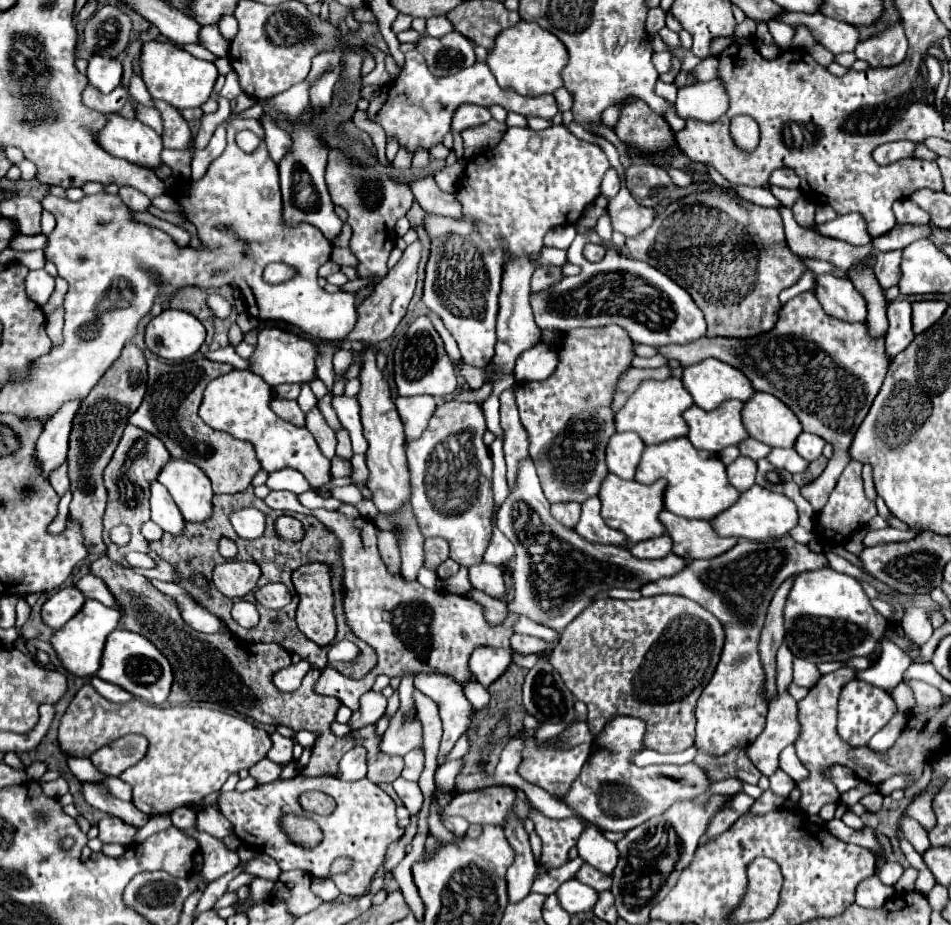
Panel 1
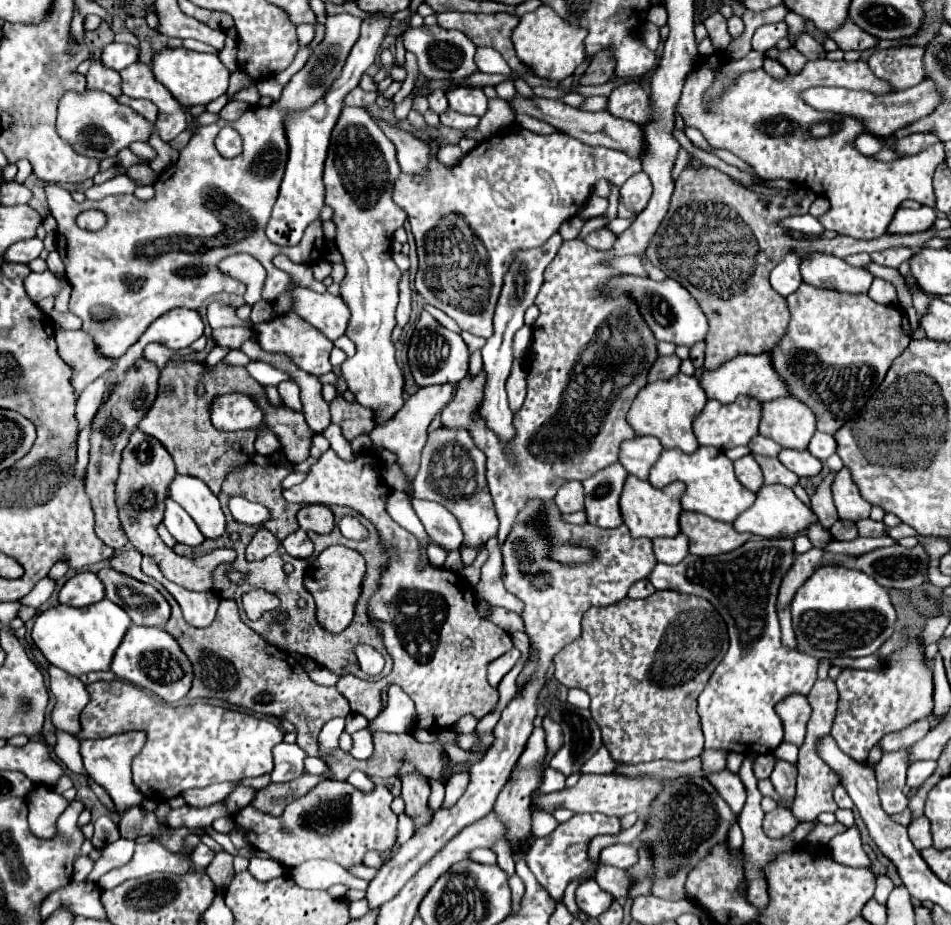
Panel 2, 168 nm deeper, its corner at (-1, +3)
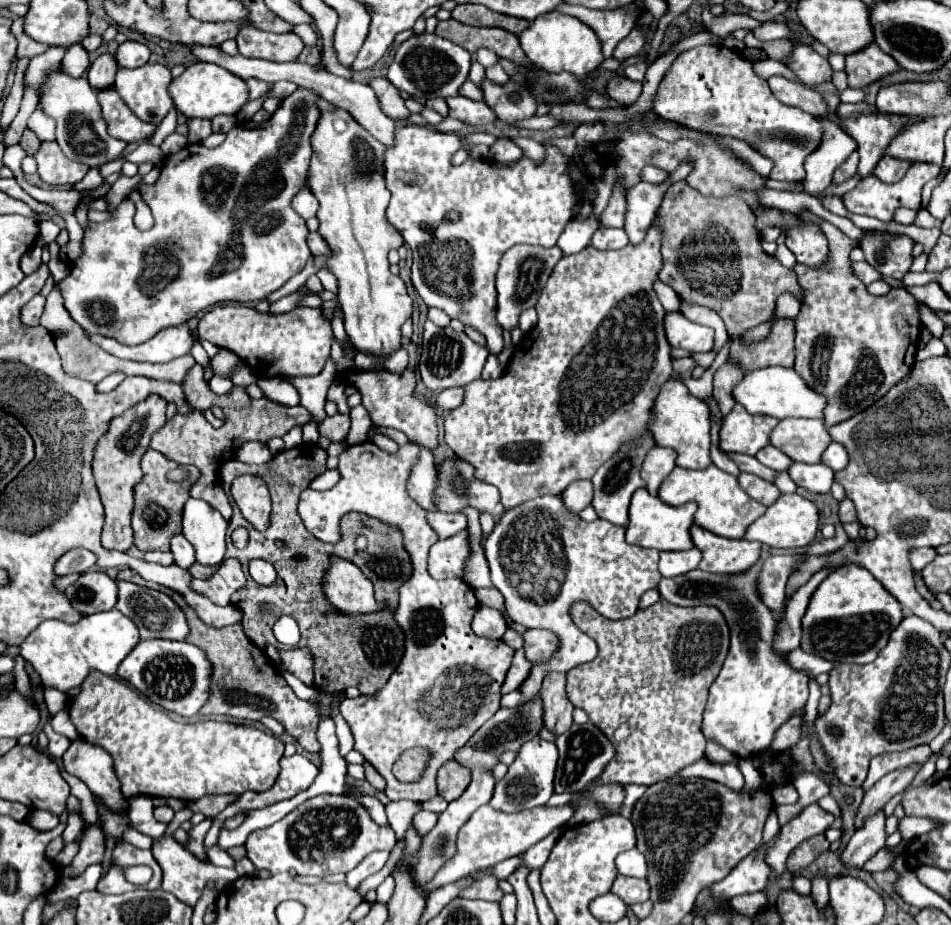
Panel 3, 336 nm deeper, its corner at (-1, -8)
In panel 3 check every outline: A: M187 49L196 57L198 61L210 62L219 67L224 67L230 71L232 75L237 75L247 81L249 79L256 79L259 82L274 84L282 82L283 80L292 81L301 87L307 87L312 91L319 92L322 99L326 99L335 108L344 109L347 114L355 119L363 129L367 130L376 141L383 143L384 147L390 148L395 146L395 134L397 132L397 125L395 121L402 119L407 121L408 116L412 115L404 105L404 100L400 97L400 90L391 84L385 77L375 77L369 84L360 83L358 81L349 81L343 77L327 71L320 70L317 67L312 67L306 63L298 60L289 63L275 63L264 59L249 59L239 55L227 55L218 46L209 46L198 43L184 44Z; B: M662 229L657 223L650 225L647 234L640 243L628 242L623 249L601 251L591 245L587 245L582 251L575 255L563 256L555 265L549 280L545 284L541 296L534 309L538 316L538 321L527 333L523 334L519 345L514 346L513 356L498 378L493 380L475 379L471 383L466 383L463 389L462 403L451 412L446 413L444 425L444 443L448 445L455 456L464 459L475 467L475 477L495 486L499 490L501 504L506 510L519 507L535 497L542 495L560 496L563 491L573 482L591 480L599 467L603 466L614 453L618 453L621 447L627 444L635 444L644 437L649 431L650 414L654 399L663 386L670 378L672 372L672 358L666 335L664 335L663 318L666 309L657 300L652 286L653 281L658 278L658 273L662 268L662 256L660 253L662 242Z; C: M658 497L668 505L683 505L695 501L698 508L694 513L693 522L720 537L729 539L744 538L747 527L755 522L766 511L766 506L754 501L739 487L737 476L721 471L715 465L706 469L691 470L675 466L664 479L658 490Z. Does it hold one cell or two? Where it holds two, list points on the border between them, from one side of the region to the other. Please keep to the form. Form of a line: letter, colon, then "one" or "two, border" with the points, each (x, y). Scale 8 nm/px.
A: two, border (367, 84), (377, 96), (380, 107), (395, 120)
B: one
C: one

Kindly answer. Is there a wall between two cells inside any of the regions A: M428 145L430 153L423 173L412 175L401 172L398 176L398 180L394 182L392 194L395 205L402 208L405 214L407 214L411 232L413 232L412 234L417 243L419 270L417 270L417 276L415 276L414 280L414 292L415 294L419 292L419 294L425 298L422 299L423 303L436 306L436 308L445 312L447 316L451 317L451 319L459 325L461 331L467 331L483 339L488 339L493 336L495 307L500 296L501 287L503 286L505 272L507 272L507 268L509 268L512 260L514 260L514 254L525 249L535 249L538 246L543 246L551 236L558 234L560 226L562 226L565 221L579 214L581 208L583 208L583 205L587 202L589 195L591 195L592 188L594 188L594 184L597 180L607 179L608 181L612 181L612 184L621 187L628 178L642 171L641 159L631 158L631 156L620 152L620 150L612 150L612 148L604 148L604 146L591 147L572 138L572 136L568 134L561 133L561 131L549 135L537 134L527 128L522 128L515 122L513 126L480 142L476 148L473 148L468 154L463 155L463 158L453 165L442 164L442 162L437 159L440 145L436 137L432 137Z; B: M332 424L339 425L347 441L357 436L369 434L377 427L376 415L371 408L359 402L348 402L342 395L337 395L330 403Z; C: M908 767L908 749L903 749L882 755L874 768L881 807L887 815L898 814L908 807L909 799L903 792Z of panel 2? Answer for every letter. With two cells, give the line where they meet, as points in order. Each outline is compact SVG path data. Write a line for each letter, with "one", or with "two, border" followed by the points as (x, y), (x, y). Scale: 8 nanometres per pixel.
A: one
B: one
C: one

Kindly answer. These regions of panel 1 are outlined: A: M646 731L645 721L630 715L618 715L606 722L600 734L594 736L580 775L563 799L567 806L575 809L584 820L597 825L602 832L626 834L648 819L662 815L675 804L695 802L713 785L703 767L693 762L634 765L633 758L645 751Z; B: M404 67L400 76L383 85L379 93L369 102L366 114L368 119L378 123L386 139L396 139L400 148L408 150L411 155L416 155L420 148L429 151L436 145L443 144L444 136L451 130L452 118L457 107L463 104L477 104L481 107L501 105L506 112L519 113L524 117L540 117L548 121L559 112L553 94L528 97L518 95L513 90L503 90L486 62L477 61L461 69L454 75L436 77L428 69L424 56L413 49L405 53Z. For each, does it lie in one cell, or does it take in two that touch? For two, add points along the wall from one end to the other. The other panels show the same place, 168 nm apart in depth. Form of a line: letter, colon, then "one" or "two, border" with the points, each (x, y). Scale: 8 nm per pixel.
A: one
B: one

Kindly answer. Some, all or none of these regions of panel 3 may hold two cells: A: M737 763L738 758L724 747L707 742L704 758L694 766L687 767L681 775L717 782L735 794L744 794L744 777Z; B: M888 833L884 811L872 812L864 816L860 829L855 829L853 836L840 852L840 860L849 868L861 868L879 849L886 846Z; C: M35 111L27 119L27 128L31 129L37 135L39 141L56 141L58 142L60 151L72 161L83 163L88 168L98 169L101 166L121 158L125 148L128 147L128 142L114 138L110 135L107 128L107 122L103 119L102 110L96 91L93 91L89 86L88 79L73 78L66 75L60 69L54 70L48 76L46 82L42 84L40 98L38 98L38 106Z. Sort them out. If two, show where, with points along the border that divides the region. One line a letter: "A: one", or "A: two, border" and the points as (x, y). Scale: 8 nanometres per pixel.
A: two, border (704, 758), (715, 764), (729, 762), (736, 764)
B: one
C: two, border (38, 104), (55, 122), (56, 140)

